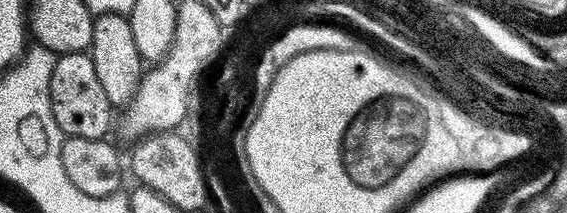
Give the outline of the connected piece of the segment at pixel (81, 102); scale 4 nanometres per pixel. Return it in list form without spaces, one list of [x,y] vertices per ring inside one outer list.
[[[89,53],[60,54],[55,57],[50,99],[52,116],[65,137],[84,136],[84,140],[96,140],[109,135],[112,107],[96,76],[96,64],[92,64]]]

